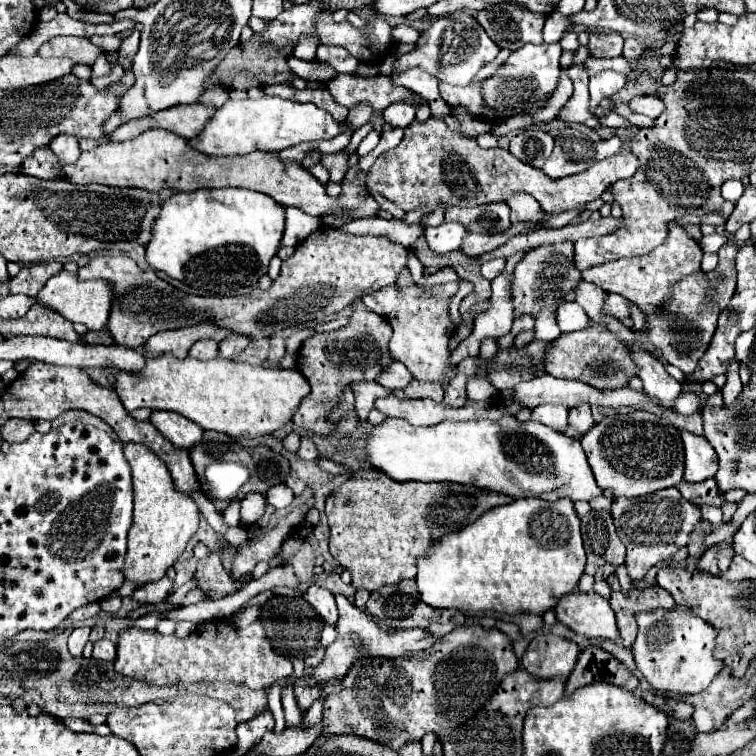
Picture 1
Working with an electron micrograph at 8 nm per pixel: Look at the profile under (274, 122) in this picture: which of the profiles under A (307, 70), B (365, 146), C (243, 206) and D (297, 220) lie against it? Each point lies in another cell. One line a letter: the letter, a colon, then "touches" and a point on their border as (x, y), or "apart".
A: apart
B: apart
C: apart
D: apart

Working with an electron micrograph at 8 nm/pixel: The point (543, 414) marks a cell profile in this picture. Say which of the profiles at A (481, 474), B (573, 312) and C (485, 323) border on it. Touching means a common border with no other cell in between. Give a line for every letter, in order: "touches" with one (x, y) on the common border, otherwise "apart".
A: touches (541, 423)
B: apart
C: apart

